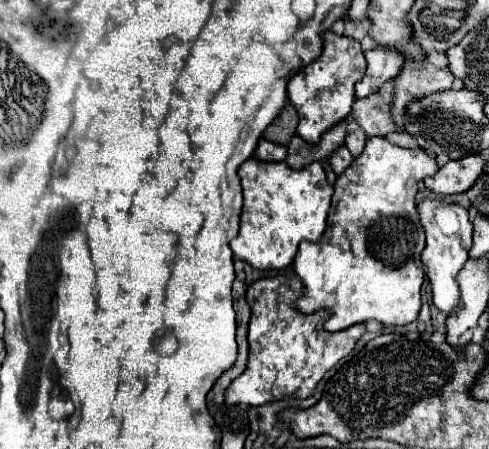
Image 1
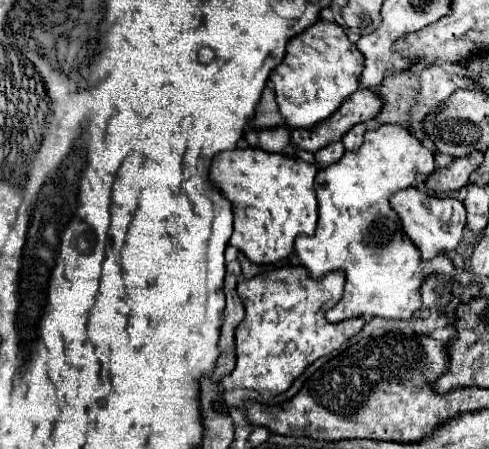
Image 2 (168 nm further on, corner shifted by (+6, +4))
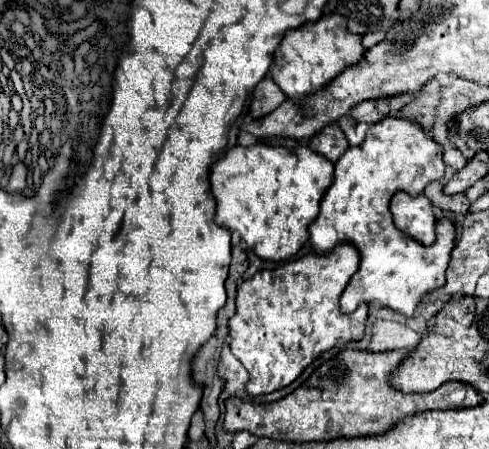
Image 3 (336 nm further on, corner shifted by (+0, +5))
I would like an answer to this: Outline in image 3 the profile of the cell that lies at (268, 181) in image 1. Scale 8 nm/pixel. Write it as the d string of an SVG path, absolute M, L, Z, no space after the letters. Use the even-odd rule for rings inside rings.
M256 143L250 147L236 145L210 167L210 185L212 195L216 199L216 223L232 231L238 231L246 245L260 259L274 263L286 261L294 257L308 241L308 227L320 213L320 201L332 181L332 173L334 165L326 161L326 157L310 151L308 145L300 145L292 151L284 147L272 147L266 143Z

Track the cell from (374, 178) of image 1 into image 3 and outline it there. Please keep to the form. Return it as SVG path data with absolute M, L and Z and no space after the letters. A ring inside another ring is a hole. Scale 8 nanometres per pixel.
M385 117L382 121L370 125L364 145L350 147L342 155L342 159L336 161L334 179L320 203L320 215L310 225L310 241L318 255L328 255L340 243L350 243L360 253L360 269L358 273L352 275L350 283L346 285L340 297L342 313L352 313L360 303L380 303L384 307L394 309L396 313L414 317L414 311L420 305L422 297L446 285L446 269L450 263L450 253L454 249L454 237L456 237L454 225L448 219L438 220L436 243L432 247L424 247L396 228L389 210L390 199L396 191L420 195L430 181L440 179L444 175L444 169L446 165L442 161L442 147L434 139L426 137L426 133L418 125L400 117Z

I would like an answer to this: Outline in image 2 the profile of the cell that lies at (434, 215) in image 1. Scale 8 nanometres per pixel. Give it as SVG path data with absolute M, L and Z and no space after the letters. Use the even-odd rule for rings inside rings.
M410 186L406 190L396 192L390 198L390 206L398 214L404 234L422 252L424 260L430 260L440 252L450 252L460 244L462 230L466 226L466 208L464 208L464 204L460 200L434 198L434 196L428 196L428 194L420 192L418 188Z

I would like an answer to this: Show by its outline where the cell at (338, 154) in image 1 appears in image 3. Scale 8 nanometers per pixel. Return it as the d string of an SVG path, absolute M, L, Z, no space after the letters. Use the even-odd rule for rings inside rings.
M326 125L314 137L310 137L308 147L314 153L320 153L326 159L330 159L332 163L336 163L350 145L348 145L346 135L342 133L340 125Z

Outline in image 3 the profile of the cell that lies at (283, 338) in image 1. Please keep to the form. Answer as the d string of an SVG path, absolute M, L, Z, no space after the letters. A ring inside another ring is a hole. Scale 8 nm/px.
M338 245L328 255L306 255L296 261L288 261L272 271L260 271L252 279L244 281L238 287L236 297L236 315L228 321L230 325L230 349L236 359L248 369L250 377L246 383L246 391L250 395L272 393L290 385L322 351L336 347L338 343L358 341L364 337L366 319L368 319L368 305L360 305L352 315L340 313L338 301L348 285L350 277L358 271L358 251L354 245Z

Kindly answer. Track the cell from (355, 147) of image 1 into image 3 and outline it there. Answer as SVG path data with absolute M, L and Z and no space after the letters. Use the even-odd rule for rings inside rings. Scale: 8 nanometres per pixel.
M342 117L338 123L340 123L340 127L342 127L342 131L344 131L344 135L346 135L346 139L348 139L348 143L350 143L352 147L362 145L362 141L366 139L366 133L368 133L368 127L370 127L370 125L366 125L366 123L356 123L356 121L352 121L350 117Z

